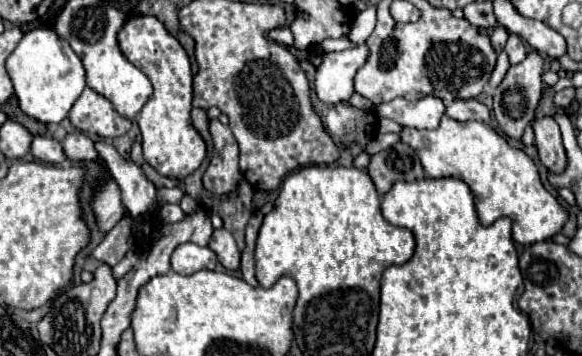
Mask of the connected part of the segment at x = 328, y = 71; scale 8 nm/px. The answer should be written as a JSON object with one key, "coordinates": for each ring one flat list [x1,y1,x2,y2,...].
{"coordinates":[[365,45,323,55,315,75,317,97,327,105,349,101,351,95,355,93,355,87,353,87,355,73,365,61,367,61]]}

